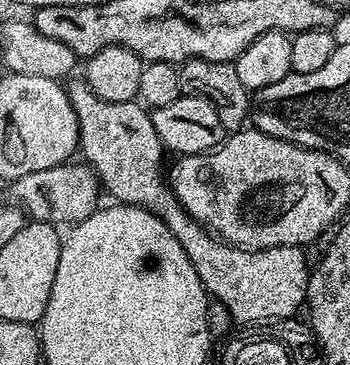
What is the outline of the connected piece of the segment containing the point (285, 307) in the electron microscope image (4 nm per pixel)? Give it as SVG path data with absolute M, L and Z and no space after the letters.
M79 80L72 86L66 87L67 95L69 100L73 104L73 112L77 112L77 120L79 121L79 150L81 154L84 154L85 162L90 166L95 173L98 175L98 179L101 183L102 189L107 190L112 194L116 203L125 206L139 206L143 210L149 211L151 214L156 214L158 218L162 218L163 222L169 228L169 232L173 232L173 236L181 244L181 248L185 248L185 252L189 256L189 260L193 264L193 268L197 272L197 276L201 276L201 284L207 289L208 295L216 302L223 302L227 309L228 315L237 321L243 322L239 324L267 324L272 320L291 320L291 317L298 312L299 306L301 307L306 303L307 300L307 280L309 277L309 262L307 266L307 258L302 249L297 246L278 246L277 248L265 248L264 250L244 250L241 246L232 246L230 242L223 241L222 238L208 232L204 227L200 226L194 218L190 218L186 210L180 206L179 201L175 199L175 193L171 190L171 184L168 175L165 173L165 162L163 166L163 154L165 155L165 147L161 139L157 136L157 128L153 128L153 120L151 119L150 113L138 101L134 102L110 102L109 100L101 100L97 97L90 88L87 87L86 81Z

